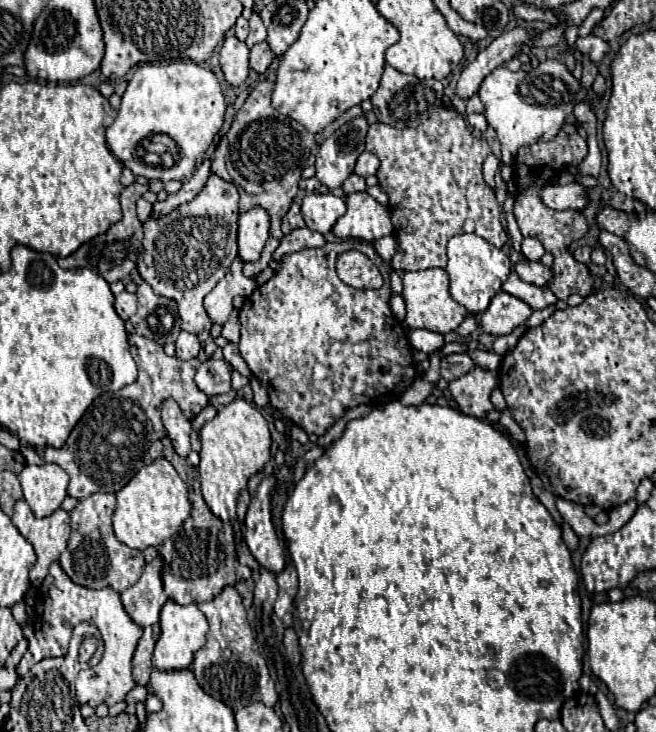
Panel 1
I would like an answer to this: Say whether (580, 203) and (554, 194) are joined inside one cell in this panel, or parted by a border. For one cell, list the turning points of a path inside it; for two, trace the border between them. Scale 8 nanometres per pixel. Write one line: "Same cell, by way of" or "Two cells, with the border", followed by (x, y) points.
Same cell, by way of (569, 195)

